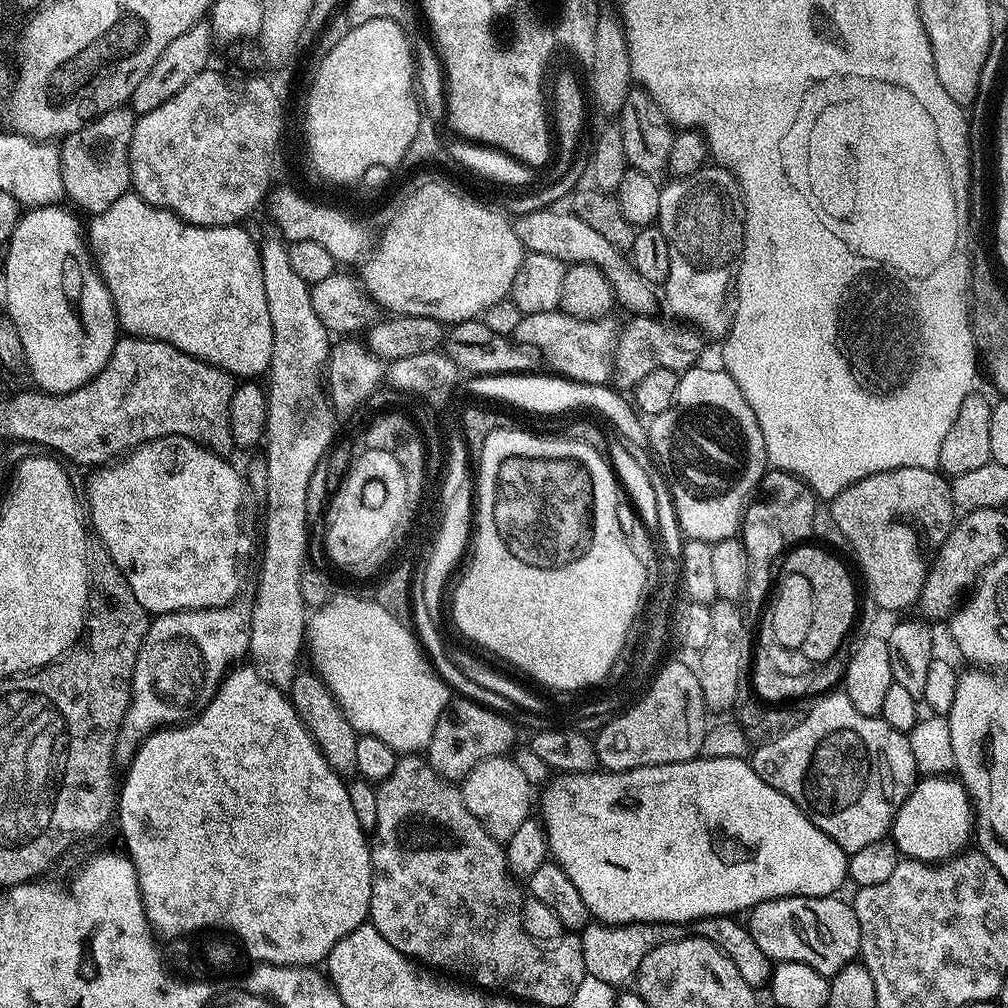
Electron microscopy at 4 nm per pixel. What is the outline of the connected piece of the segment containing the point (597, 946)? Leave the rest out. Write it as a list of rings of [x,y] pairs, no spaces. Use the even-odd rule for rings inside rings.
[[[599,922],[589,923],[588,927],[579,933],[582,942],[582,958],[586,962],[586,973],[594,978],[602,978],[602,982],[606,982],[606,978],[603,976],[612,976],[612,985],[620,986],[620,976],[625,976],[628,981],[631,981],[636,975],[638,966],[642,966],[642,958],[646,958],[646,954],[650,954],[650,950],[654,950],[666,942],[684,940],[689,934],[689,929],[683,924],[621,924],[613,926]]]

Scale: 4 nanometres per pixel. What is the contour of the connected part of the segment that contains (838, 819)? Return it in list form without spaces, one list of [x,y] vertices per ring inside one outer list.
[[[836,690],[825,694],[815,701],[809,712],[800,717],[798,726],[777,740],[761,744],[750,756],[754,771],[774,790],[786,794],[797,806],[833,840],[845,854],[862,850],[870,842],[878,842],[889,835],[892,823],[897,823],[901,815],[904,800],[918,783],[918,771],[911,750],[909,737],[894,730],[879,716],[858,714],[854,702],[843,691]]]

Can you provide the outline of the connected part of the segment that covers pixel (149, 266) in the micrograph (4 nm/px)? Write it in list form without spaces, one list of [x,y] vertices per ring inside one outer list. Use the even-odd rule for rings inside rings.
[[[135,194],[118,198],[118,202],[114,202],[114,206],[110,206],[104,212],[95,213],[89,220],[92,221],[89,222],[88,226],[86,224],[86,243],[96,265],[96,270],[104,279],[104,285],[108,287],[112,295],[117,325],[127,335],[140,336],[143,340],[166,342],[194,358],[213,364],[216,368],[221,368],[223,372],[229,372],[234,378],[260,378],[267,373],[272,357],[270,310],[266,310],[266,290],[262,286],[260,250],[257,241],[252,241],[251,234],[244,229],[244,226],[203,228],[197,224],[187,224],[185,220],[180,219],[172,212],[167,212],[164,208],[155,208],[154,205],[147,204],[142,197]]]

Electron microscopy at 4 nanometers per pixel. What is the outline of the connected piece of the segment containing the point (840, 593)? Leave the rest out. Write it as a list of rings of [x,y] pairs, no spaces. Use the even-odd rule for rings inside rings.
[[[805,542],[789,551],[783,557],[782,566],[784,572],[802,574],[806,582],[810,582],[810,590],[814,590],[814,622],[810,622],[810,631],[806,633],[806,642],[802,651],[806,658],[812,660],[813,665],[822,664],[830,654],[834,654],[845,643],[848,631],[852,628],[852,623],[856,620],[856,584],[852,581],[852,576],[848,573],[848,568],[832,552],[827,552],[824,548],[819,548],[813,542]]]

